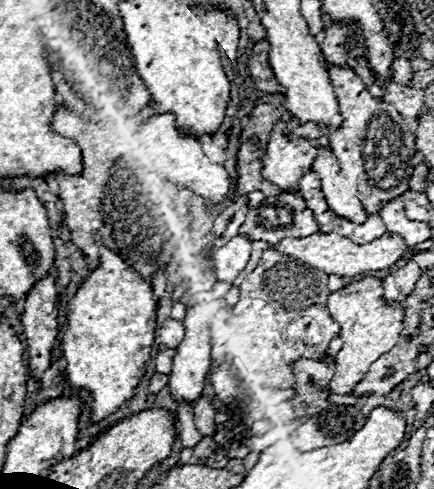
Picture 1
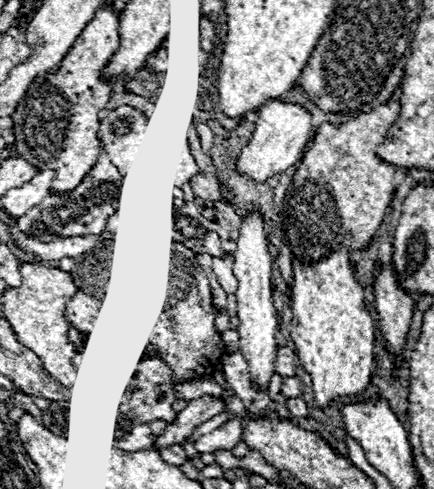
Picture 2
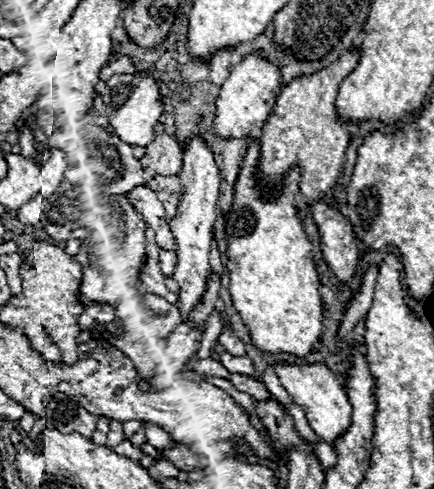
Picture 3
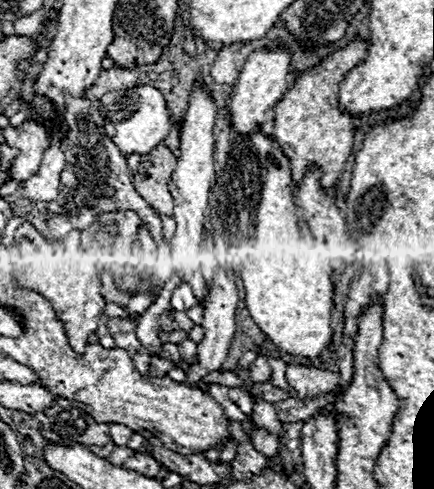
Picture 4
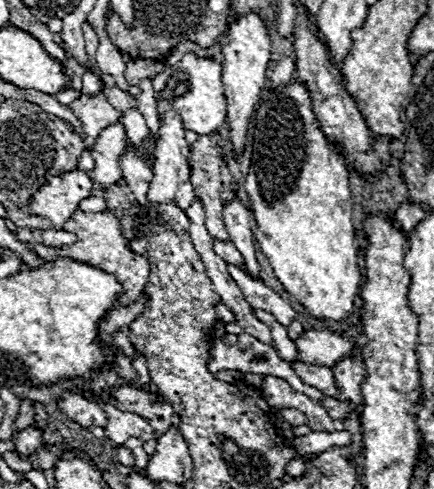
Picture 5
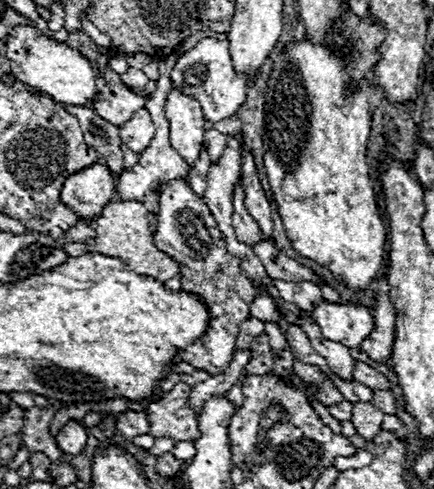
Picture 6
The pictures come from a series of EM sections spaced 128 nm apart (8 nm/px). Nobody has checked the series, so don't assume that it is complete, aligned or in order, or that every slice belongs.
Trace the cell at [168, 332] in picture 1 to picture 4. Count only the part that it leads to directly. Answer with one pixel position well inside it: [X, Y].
[259, 370]

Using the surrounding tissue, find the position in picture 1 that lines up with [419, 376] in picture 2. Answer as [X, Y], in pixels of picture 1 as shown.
[13, 358]

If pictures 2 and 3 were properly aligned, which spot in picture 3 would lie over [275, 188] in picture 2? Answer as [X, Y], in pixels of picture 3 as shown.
[224, 162]

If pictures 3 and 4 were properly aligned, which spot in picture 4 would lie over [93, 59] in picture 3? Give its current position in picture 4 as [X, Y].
[84, 85]

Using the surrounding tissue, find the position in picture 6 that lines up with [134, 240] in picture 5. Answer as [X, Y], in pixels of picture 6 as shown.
[154, 241]

